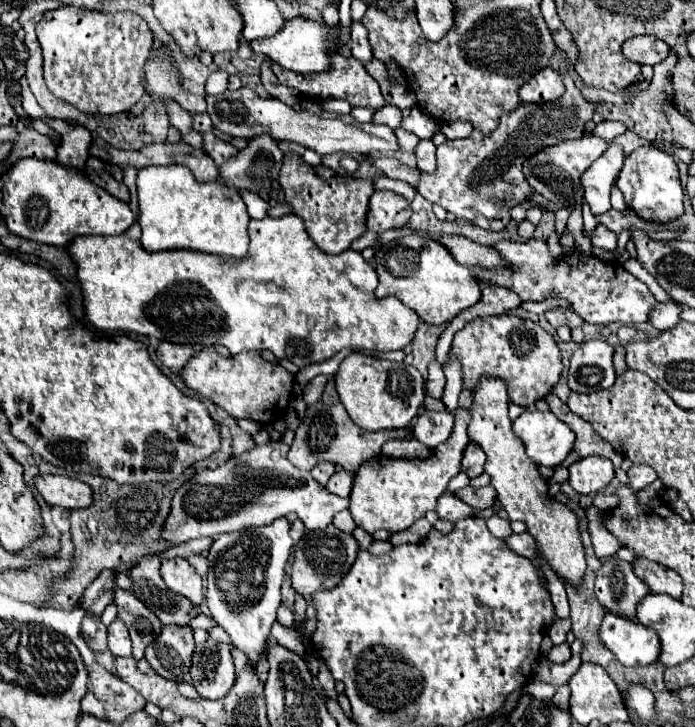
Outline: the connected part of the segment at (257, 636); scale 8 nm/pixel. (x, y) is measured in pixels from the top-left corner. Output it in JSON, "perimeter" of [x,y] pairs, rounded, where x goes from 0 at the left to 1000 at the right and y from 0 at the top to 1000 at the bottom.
{"perimeter":[[[399,713],[384,724],[321,735],[309,740],[298,765],[298,834],[304,850],[329,872],[335,891],[350,897],[364,919],[384,900],[381,886],[390,878],[390,861],[404,834],[404,801],[422,751],[416,726],[413,713]]]}

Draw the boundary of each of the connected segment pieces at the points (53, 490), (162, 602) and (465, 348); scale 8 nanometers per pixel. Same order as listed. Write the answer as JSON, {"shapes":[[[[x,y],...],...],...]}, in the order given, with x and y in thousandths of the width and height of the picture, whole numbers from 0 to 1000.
{"shapes":[[[[50,655],[50,674],[71,696],[105,702],[125,699],[131,693],[131,671],[99,655]]],[[[266,748],[263,757],[255,757],[255,754],[249,751],[246,757],[240,757],[240,759],[235,759],[235,762],[223,762],[223,765],[217,765],[217,768],[200,770],[200,773],[186,784],[186,795],[188,795],[188,803],[191,803],[188,814],[191,814],[206,831],[212,831],[212,836],[232,853],[232,858],[258,858],[258,861],[266,861],[266,858],[272,858],[272,853],[283,845],[283,836],[275,836],[275,828],[272,828],[266,820],[258,820],[258,817],[246,814],[246,812],[240,809],[240,803],[235,801],[232,790],[229,790],[229,779],[232,779],[232,770],[235,770],[235,768],[252,768],[252,765],[269,765],[269,762],[275,762],[275,751]]],[[[721,432],[721,435],[698,435],[698,437],[683,437],[678,443],[672,443],[666,448],[666,454],[660,454],[652,465],[652,479],[643,490],[643,498],[649,492],[658,492],[663,498],[666,506],[666,536],[672,539],[683,539],[686,528],[689,528],[689,517],[704,517],[704,520],[718,520],[729,528],[729,542],[732,550],[750,561],[764,561],[770,558],[773,550],[784,547],[799,528],[807,520],[807,484],[796,468],[796,462],[790,457],[784,457],[778,448],[773,448],[764,440],[753,440],[744,437],[738,432]]]]}

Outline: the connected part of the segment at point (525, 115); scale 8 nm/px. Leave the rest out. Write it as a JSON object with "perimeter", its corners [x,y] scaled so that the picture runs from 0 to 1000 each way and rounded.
{"perimeter":[[[813,102],[813,118],[816,118],[813,129],[793,143],[747,143],[741,154],[724,157],[718,165],[718,176],[706,187],[695,187],[692,182],[681,179],[681,184],[675,190],[640,193],[635,201],[629,201],[626,239],[606,239],[609,248],[603,250],[603,264],[609,264],[617,278],[637,283],[655,300],[666,300],[698,316],[709,316],[709,319],[724,316],[735,300],[732,286],[755,278],[755,272],[767,264],[750,237],[753,220],[758,215],[770,212],[781,201],[793,201],[793,198],[822,193],[822,190],[836,190],[842,171],[853,160],[853,146],[839,135],[839,129],[833,127],[833,121],[827,118],[827,113],[819,102]]]}

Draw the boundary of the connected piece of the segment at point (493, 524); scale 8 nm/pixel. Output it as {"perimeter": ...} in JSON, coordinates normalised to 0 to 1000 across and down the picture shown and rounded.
{"perimeter":[[[718,710],[704,713],[704,715],[701,715],[701,726],[706,729],[706,735],[712,735],[712,737],[721,740],[721,743],[729,743],[729,740],[738,735],[732,715],[724,715],[724,713],[718,713]]]}

